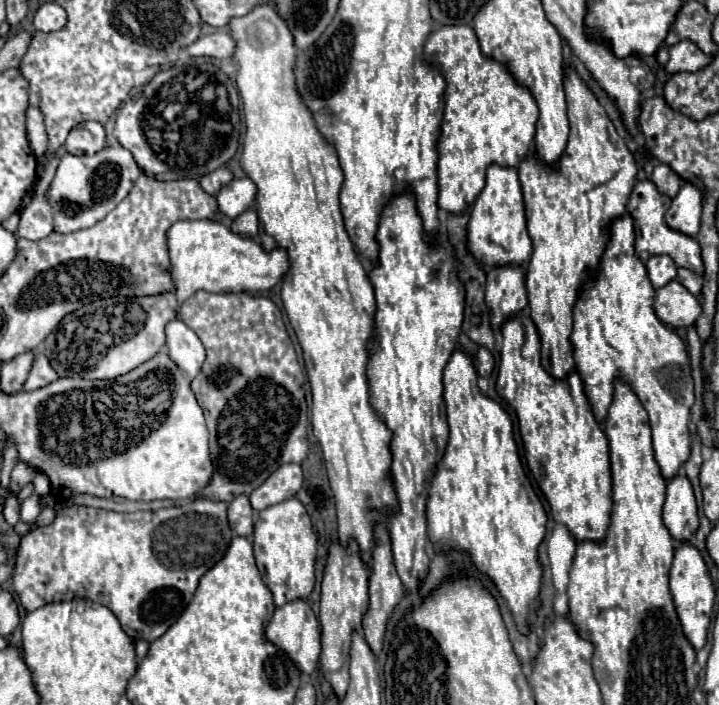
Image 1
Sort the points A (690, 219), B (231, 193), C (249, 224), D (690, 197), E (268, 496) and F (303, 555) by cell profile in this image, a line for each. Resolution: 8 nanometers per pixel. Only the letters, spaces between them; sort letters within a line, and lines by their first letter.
A D
B
C
E
F

